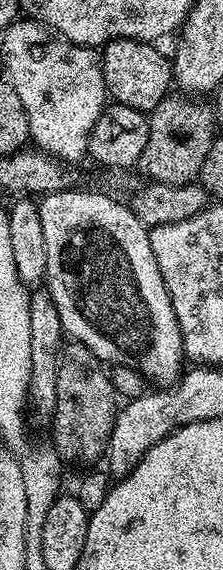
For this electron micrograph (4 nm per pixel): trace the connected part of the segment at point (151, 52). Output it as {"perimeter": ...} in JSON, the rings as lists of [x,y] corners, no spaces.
{"perimeter":[[[119,38],[103,47],[100,63],[104,72],[104,83],[108,89],[108,98],[115,105],[151,112],[164,98],[167,98],[174,86],[172,60],[159,50],[159,45],[151,42],[139,42],[129,38]]]}

